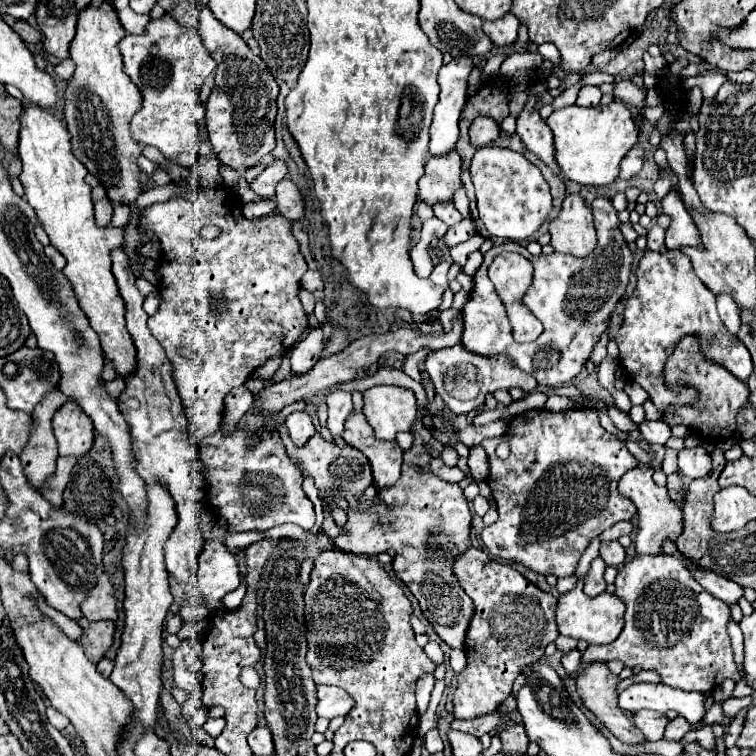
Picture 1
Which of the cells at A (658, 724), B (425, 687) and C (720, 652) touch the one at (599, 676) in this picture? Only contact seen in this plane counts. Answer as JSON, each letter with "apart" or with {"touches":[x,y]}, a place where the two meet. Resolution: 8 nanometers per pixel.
{"A":{"touches":[637,728]},"B":"apart","C":{"touches":[587,665]}}

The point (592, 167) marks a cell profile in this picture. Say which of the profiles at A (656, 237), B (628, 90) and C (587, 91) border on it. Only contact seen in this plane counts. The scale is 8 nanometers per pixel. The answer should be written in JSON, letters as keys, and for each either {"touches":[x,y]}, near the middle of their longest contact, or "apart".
{"A":"apart","B":{"touches":[625,103]},"C":{"touches":[587,106]}}

